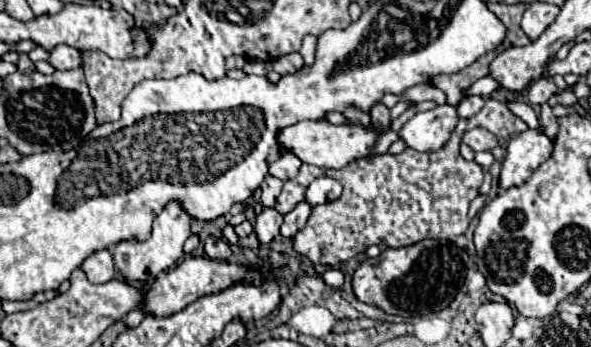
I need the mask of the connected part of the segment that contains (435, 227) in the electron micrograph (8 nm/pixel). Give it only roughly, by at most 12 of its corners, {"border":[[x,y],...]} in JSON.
{"border":[[488,98],[438,152],[376,154],[326,174],[292,248],[338,266],[376,244],[454,242],[482,168],[466,130],[528,130]]}

